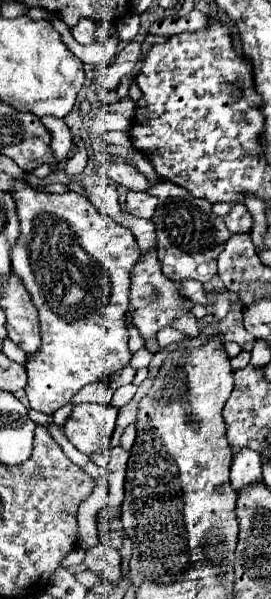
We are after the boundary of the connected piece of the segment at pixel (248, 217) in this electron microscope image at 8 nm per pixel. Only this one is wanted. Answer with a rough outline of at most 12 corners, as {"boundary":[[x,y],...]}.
{"boundary":[[234,204],[224,218],[232,234],[252,230],[252,214],[244,204]]}

